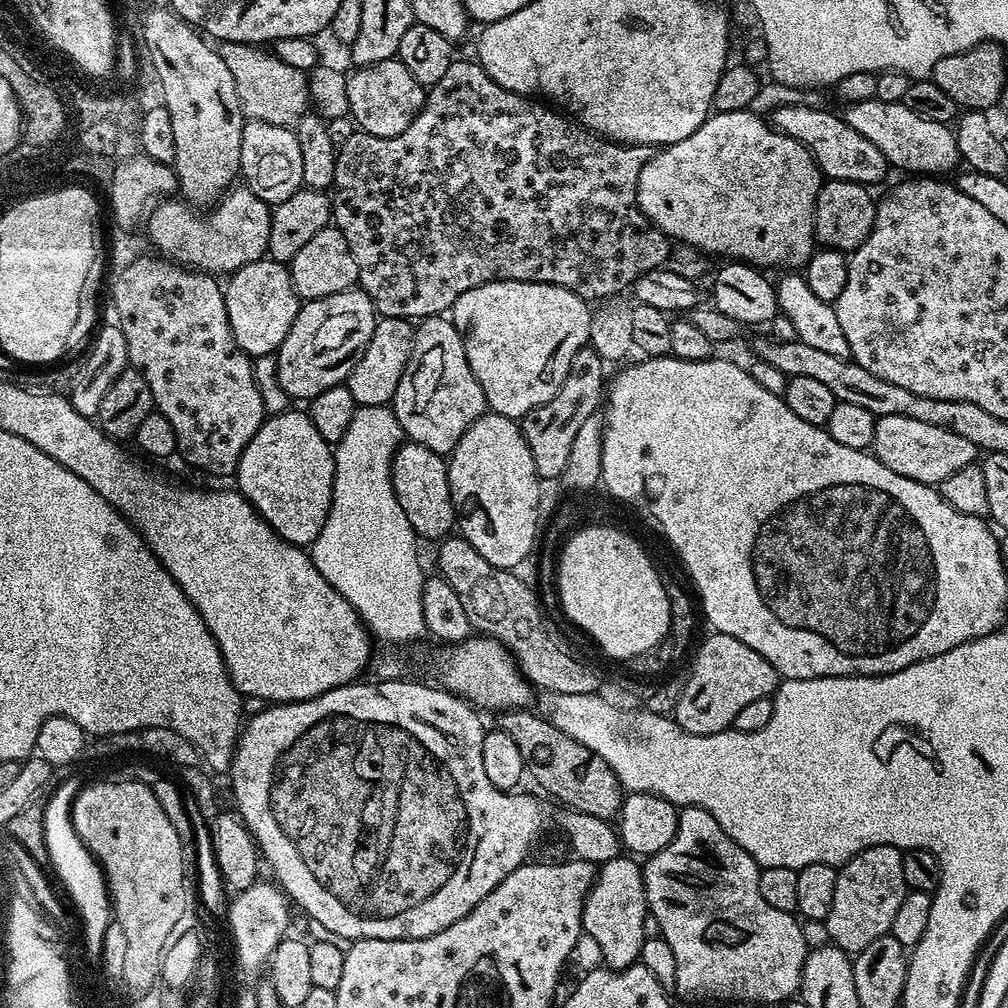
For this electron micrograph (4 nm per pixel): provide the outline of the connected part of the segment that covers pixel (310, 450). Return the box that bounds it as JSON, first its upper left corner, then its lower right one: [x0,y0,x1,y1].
[235,411,336,546]

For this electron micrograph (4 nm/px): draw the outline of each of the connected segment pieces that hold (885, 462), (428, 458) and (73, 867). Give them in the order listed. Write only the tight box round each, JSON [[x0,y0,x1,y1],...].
[[871,416,978,486],[392,443,457,542],[44,780,114,930]]

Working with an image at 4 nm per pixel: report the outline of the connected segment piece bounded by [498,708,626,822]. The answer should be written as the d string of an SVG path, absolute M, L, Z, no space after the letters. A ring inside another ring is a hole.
M528 708L501 711L499 713L500 724L498 724L499 731L510 734L510 738L518 745L518 750L524 759L527 775L533 776L537 786L545 788L554 799L561 800L566 807L572 808L568 810L573 813L602 818L609 822L615 821L620 815L620 808L624 805L626 795L620 786L620 777L614 774L614 770L610 770L610 766L603 758L591 752L587 744L570 738L565 732L558 730L558 726L554 726L551 720L545 718L541 713L540 717L538 713L532 711Z

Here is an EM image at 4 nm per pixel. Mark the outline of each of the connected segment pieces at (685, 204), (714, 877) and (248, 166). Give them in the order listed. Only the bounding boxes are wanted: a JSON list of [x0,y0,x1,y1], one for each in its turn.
[[636,111,822,270],[643,807,810,1004],[239,120,303,206]]

